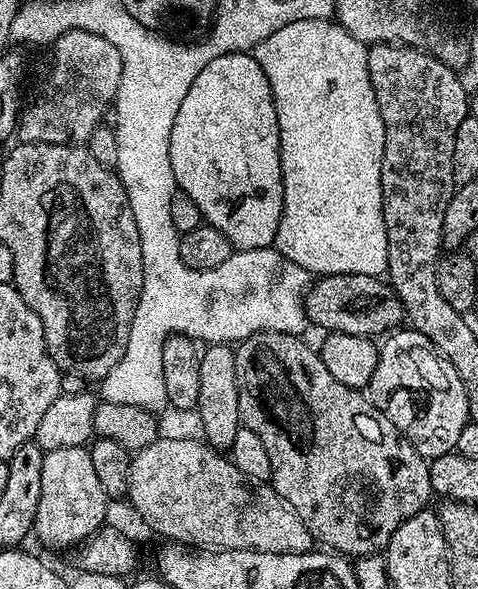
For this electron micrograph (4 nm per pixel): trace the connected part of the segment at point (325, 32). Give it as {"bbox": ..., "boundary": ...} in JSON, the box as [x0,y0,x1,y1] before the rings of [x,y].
{"bbox":[253,19,387,277],"boundary":[[[334,19],[302,20],[281,26],[253,50],[273,90],[283,171],[283,213],[274,247],[316,277],[365,274],[382,277],[387,270],[387,235],[383,217],[381,162],[385,126],[379,103],[369,90],[367,48]]]}

